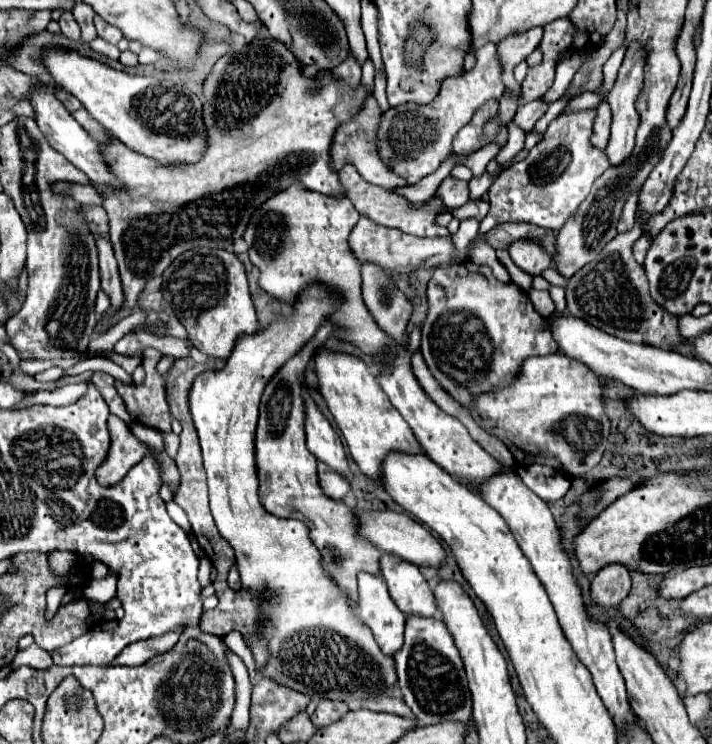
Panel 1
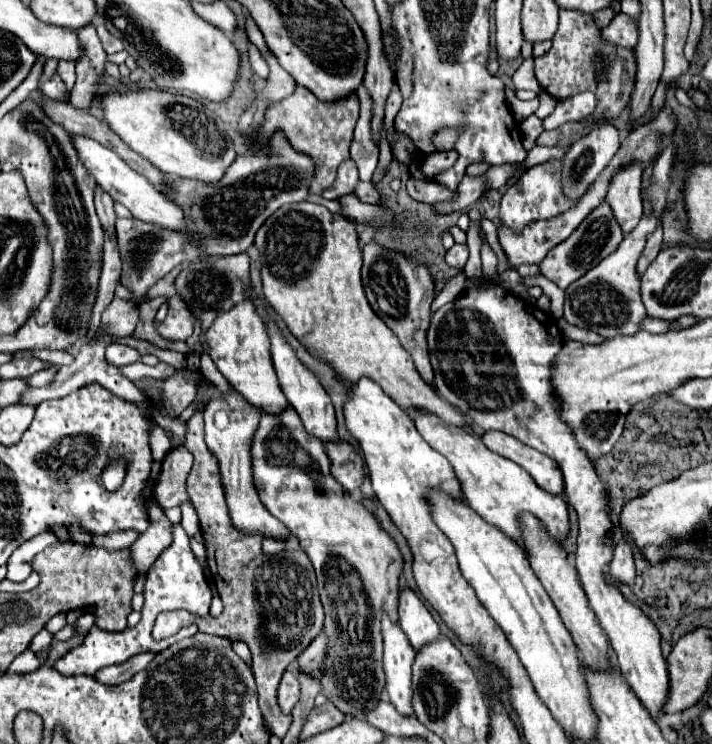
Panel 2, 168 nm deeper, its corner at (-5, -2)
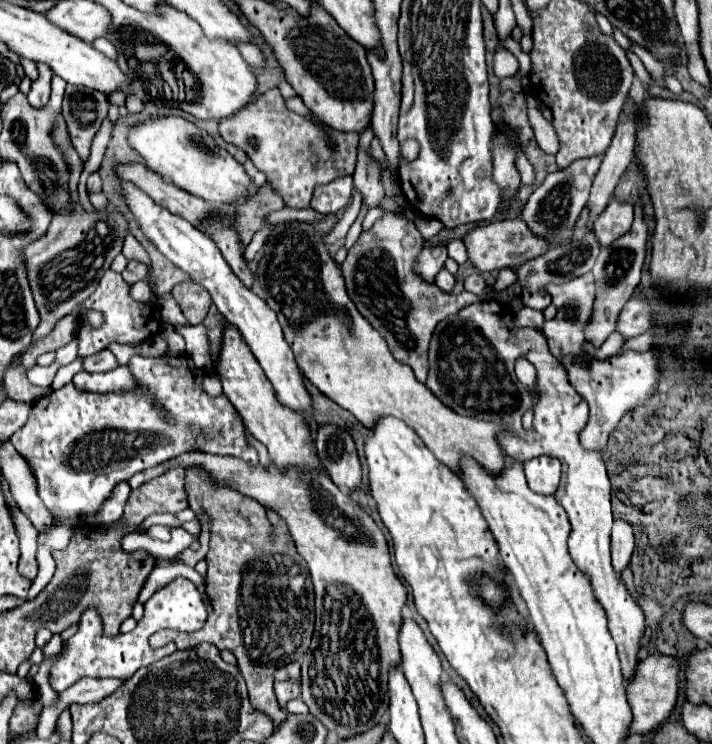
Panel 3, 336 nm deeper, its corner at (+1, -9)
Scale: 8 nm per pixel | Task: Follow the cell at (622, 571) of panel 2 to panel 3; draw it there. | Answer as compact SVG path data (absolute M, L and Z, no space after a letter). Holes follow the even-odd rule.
M615 518L611 530L611 558L615 572L623 572L623 568L629 564L633 548L635 548L635 538L631 524L621 518Z

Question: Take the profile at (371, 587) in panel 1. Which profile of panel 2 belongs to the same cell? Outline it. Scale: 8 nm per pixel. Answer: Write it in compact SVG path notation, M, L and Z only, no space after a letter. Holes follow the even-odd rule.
M383 613L381 633L383 633L383 645L385 645L383 669L387 677L387 693L391 697L391 703L399 709L399 713L413 715L411 663L415 659L415 651L411 649L407 635L403 635L403 629L399 629L399 625L393 623L387 617L387 613Z

